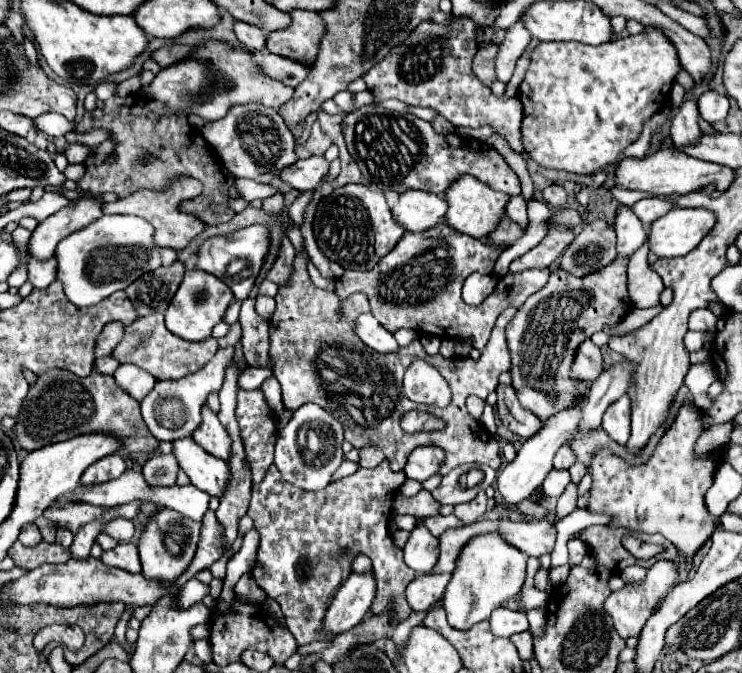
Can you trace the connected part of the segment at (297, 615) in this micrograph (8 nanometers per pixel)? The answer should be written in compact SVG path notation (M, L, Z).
M384 460L372 470L358 468L352 476L340 478L328 484L322 492L306 492L288 484L278 472L278 468L274 468L272 464L264 480L252 488L252 498L246 514L254 520L254 528L260 534L258 560L256 560L256 566L252 568L252 576L258 582L258 586L280 604L284 612L285 624L294 635L298 646L304 646L316 640L318 624L322 624L322 616L330 606L334 592L338 592L344 580L352 574L352 562L358 554L366 554L372 560L374 580L376 580L372 612L378 615L390 609L391 614L394 614L394 624L406 620L412 614L412 608L406 602L405 589L406 584L416 576L416 572L412 572L406 566L402 558L402 550L396 548L390 532L392 498L404 480L406 480L406 474L392 472L390 462Z

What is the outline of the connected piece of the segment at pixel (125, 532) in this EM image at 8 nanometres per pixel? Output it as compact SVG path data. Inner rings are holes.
M118 516L118 518L112 518L112 520L104 522L102 532L116 538L118 542L128 542L136 534L136 524L134 524L134 520Z

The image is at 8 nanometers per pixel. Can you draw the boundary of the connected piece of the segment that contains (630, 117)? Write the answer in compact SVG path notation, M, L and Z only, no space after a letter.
M646 26L640 34L636 36L628 36L628 38L620 38L620 40L612 40L600 46L586 46L586 44L578 44L578 42L542 42L534 48L532 56L530 56L530 66L528 72L520 84L518 90L518 98L524 106L524 118L522 118L522 134L524 134L524 150L544 168L554 168L554 170L564 170L564 172L574 172L574 174L594 174L598 170L602 170L608 164L614 164L618 160L618 156L634 142L640 138L642 134L642 126L656 114L660 112L668 100L670 100L670 90L674 84L676 74L680 72L682 64L678 58L678 52L674 48L674 44L670 42L670 38L660 30L660 28L652 28Z

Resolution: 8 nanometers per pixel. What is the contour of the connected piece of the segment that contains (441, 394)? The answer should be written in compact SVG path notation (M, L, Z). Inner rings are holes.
M416 360L406 370L402 393L418 404L434 404L444 408L450 402L450 388L446 380L438 374L438 370L422 360Z

